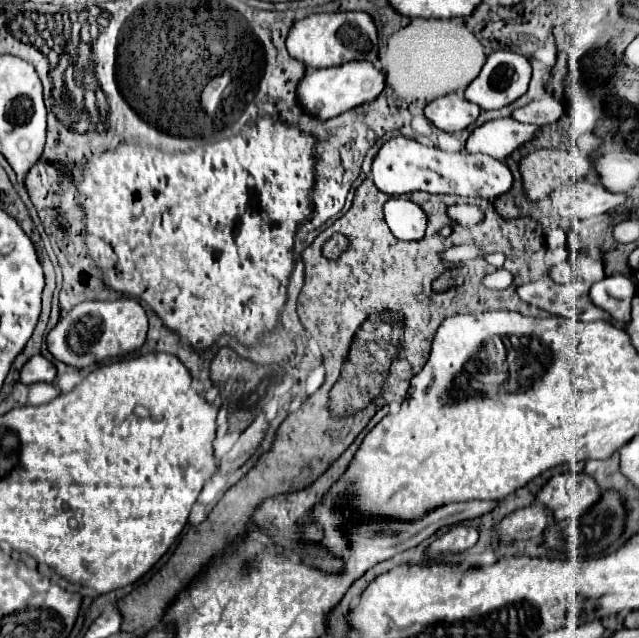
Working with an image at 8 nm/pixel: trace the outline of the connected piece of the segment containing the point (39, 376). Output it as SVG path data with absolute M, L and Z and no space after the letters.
M33 355L21 369L19 373L19 381L25 385L33 385L33 383L53 383L55 381L55 365L51 361L47 361L41 355Z

